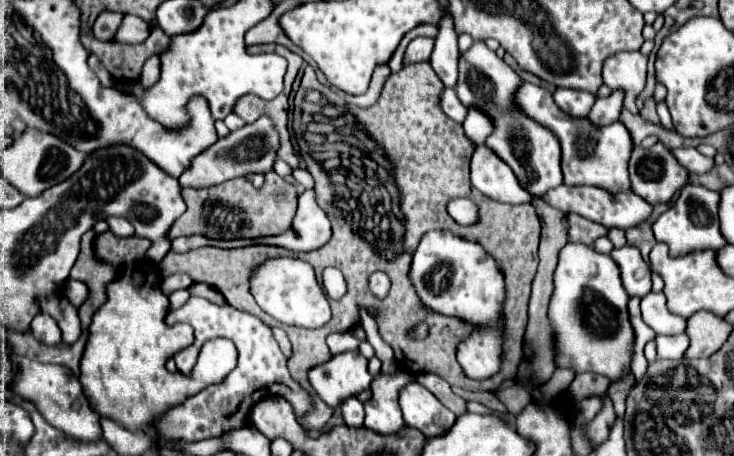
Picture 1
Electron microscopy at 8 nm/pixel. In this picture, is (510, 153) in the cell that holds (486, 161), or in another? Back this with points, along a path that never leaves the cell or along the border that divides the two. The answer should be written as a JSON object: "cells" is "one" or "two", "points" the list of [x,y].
{"cells":"two","points":[[485,144],[512,168],[512,172],[518,178],[520,186],[535,197]]}

